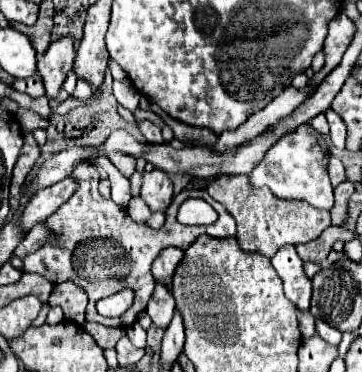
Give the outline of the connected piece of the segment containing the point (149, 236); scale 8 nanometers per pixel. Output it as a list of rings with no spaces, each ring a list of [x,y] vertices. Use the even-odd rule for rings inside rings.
[[[79,164],[75,168],[73,176],[79,180],[77,192],[55,214],[51,214],[47,218],[47,226],[57,234],[57,240],[61,240],[61,246],[57,242],[47,242],[35,254],[29,254],[27,258],[23,258],[23,270],[25,272],[39,272],[45,278],[49,278],[53,284],[55,282],[65,282],[65,280],[75,280],[79,286],[83,286],[89,294],[87,320],[91,320],[91,322],[97,322],[97,324],[103,324],[103,326],[121,326],[121,328],[131,326],[135,322],[137,312],[145,310],[147,300],[153,294],[155,280],[151,276],[151,264],[157,258],[157,254],[161,252],[161,248],[179,246],[179,248],[187,250],[199,234],[209,234],[213,238],[227,238],[227,236],[235,236],[235,232],[237,232],[233,216],[217,200],[213,200],[205,190],[189,188],[189,190],[179,192],[173,198],[171,206],[167,208],[165,224],[159,230],[153,230],[147,224],[137,224],[129,216],[121,214],[119,206],[113,200],[101,198],[101,194],[97,192],[99,172],[97,172],[95,166]],[[187,198],[207,200],[215,208],[215,212],[219,214],[217,222],[213,222],[209,226],[179,224],[175,216],[177,216],[177,210],[179,210],[181,202],[185,202]],[[75,250],[77,250],[77,266],[73,262]],[[125,286],[131,286],[135,290],[133,306],[121,318],[103,318],[103,316],[99,316],[97,310],[95,310],[97,300],[105,298],[105,296],[111,296],[111,294],[119,292]]]

